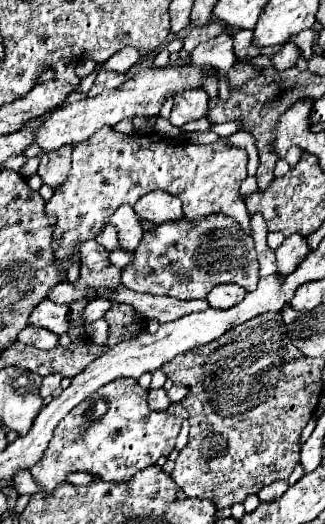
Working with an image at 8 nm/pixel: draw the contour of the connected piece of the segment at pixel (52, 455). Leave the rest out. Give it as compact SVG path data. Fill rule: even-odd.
M115 379L67 413L55 427L53 439L31 475L45 495L51 495L75 471L91 473L103 481L129 481L137 471L175 449L179 429L181 419L149 409L147 389L135 379Z

